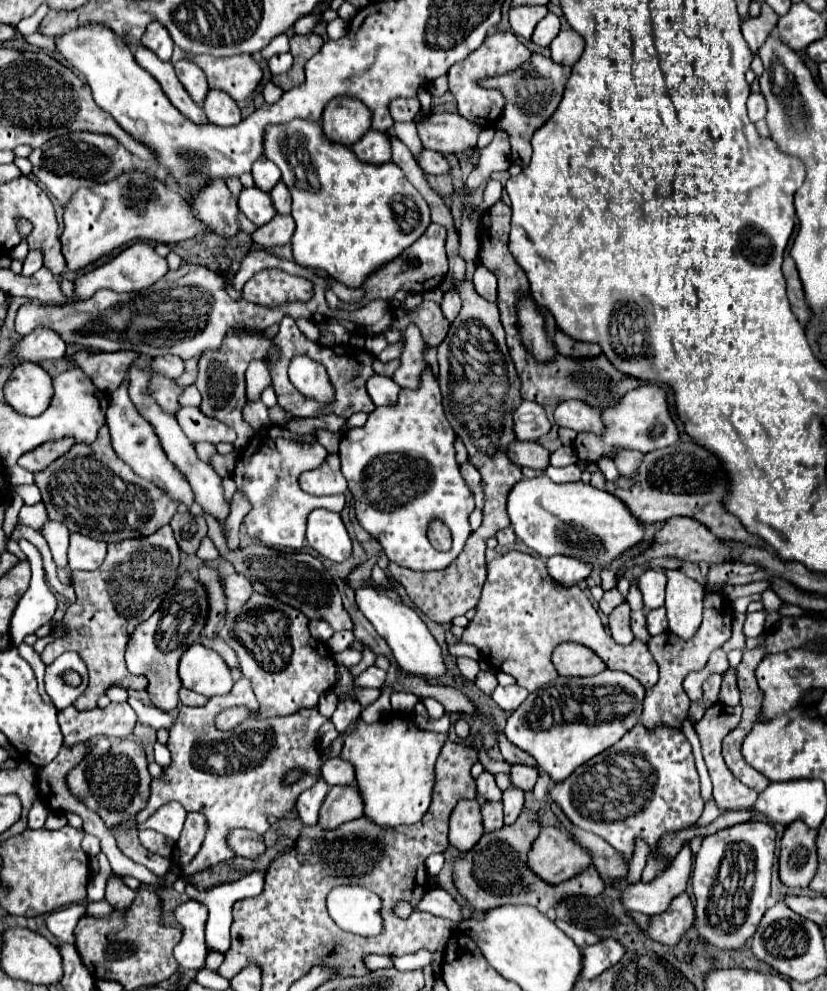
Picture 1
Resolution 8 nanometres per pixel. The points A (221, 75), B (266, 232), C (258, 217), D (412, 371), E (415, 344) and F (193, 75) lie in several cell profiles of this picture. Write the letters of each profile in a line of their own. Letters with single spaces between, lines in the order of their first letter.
A
B
C
D E
F

